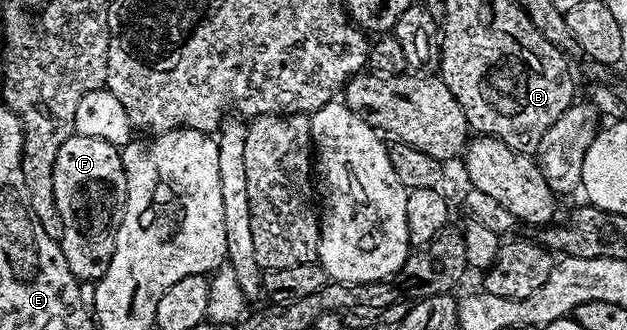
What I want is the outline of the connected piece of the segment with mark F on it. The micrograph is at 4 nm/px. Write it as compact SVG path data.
M76 133L62 147L58 147L58 159L54 159L54 199L58 215L62 215L64 234L58 238L60 249L66 255L70 271L81 282L95 283L106 271L114 255L114 243L118 227L122 223L124 208L128 202L128 180L121 150L102 139Z

